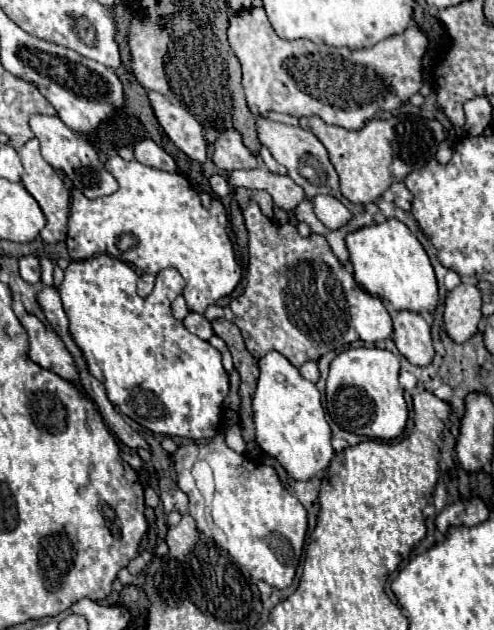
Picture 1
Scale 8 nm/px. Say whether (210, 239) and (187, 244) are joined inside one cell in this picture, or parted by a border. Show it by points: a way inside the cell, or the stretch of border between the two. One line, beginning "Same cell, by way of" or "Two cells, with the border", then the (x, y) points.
Same cell, by way of (215, 241)

